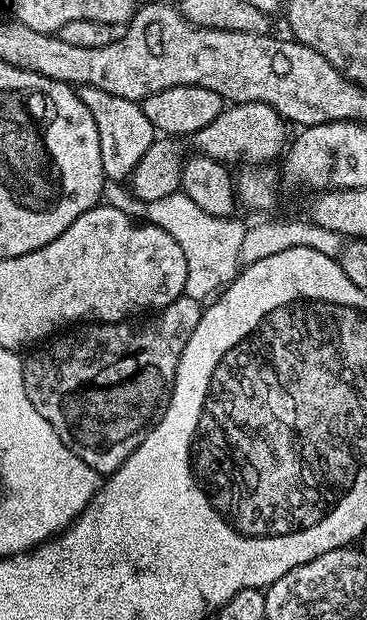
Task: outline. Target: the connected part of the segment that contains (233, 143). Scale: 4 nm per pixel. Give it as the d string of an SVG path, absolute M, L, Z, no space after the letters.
M230 103L220 115L216 115L216 119L212 119L212 123L208 123L208 127L196 131L192 141L201 156L223 163L270 163L278 152L279 156L287 148L288 133L286 137L285 128L283 118L268 103Z

